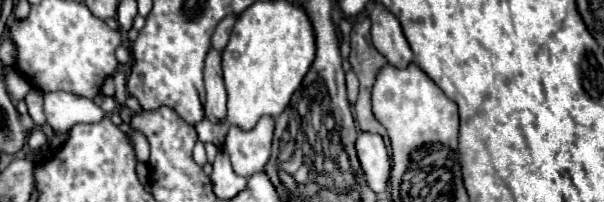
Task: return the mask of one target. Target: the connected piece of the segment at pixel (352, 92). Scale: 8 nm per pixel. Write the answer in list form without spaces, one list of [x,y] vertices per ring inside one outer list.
[[[352,70],[346,72],[346,90],[348,90],[350,104],[354,104],[356,96],[358,96],[358,78],[356,78],[356,74]]]

